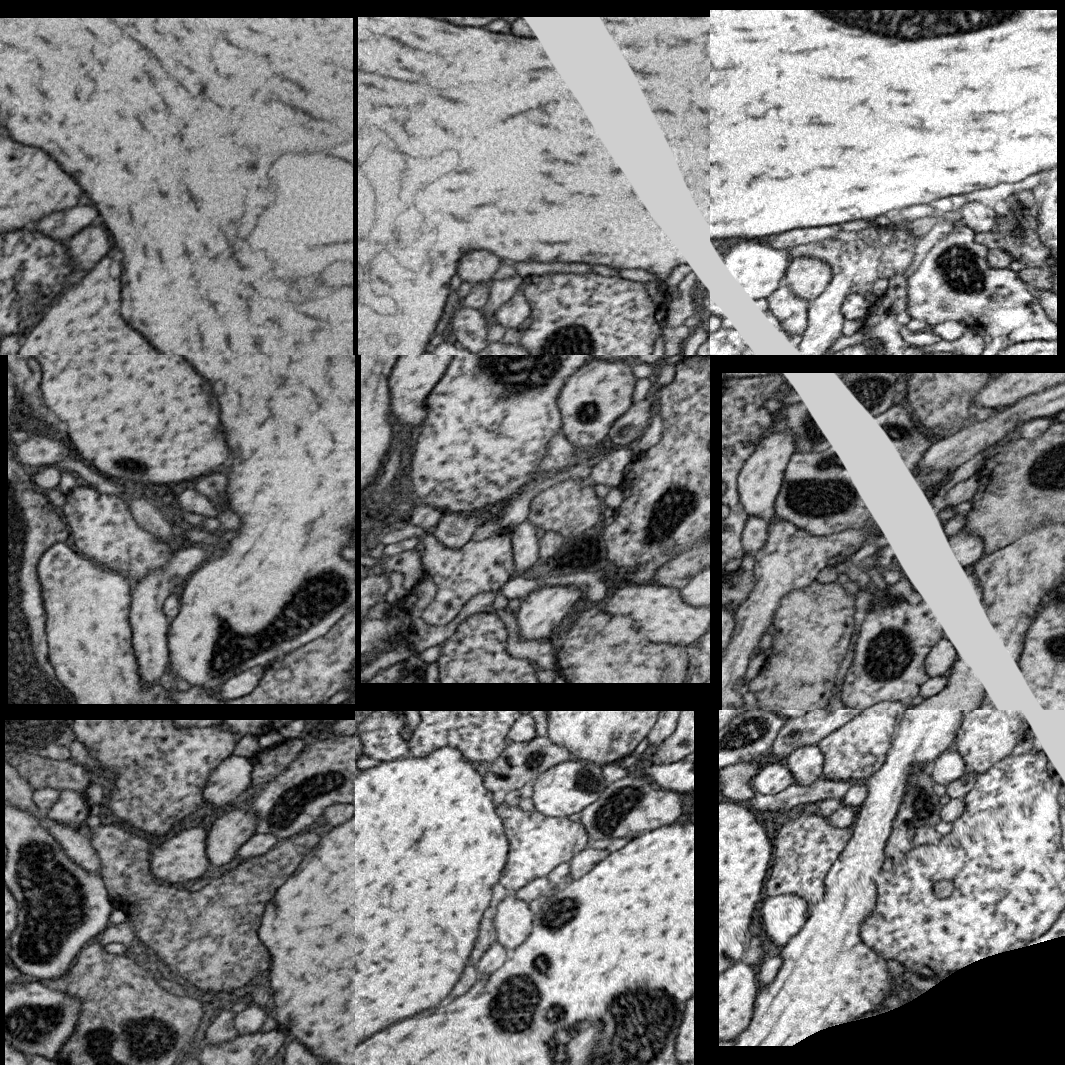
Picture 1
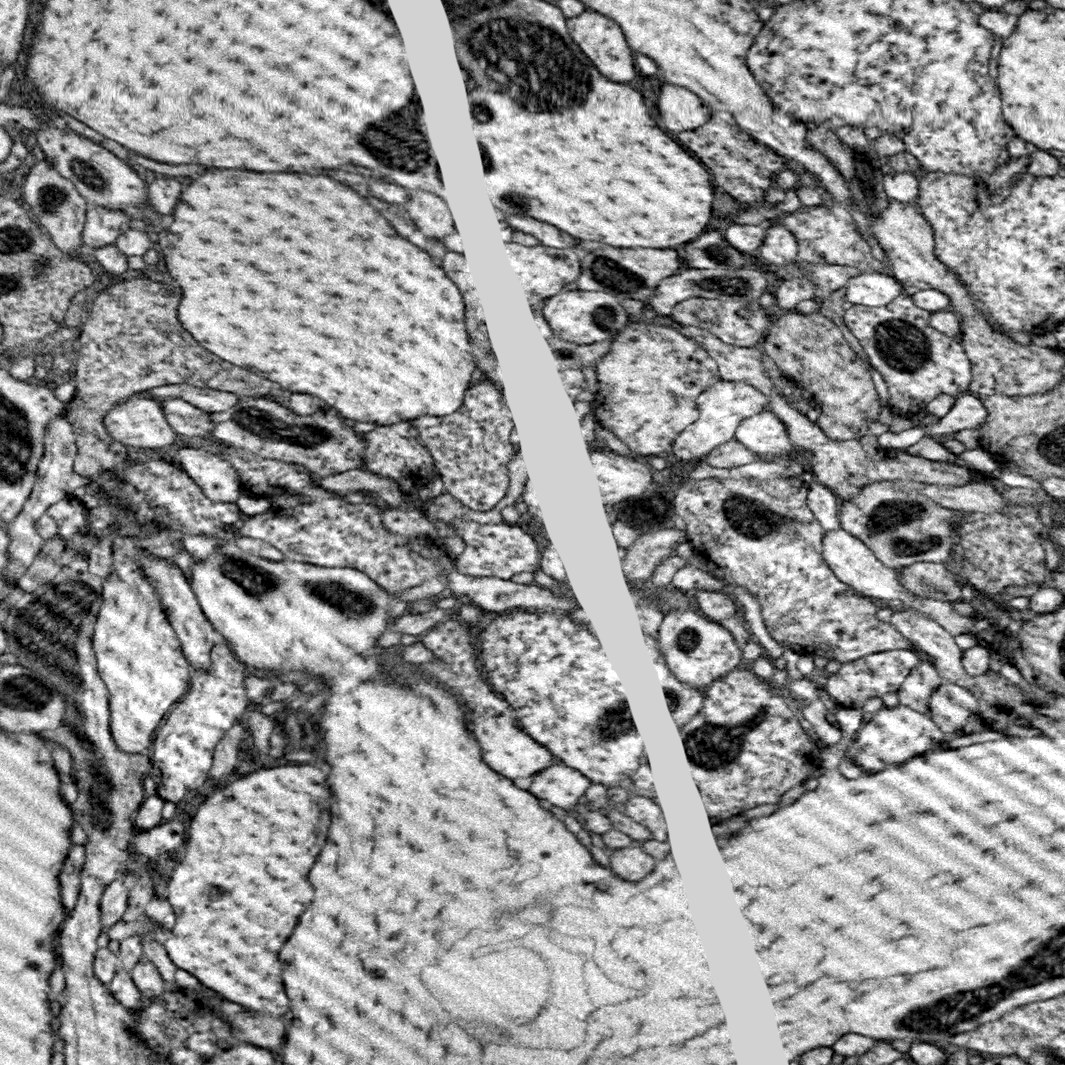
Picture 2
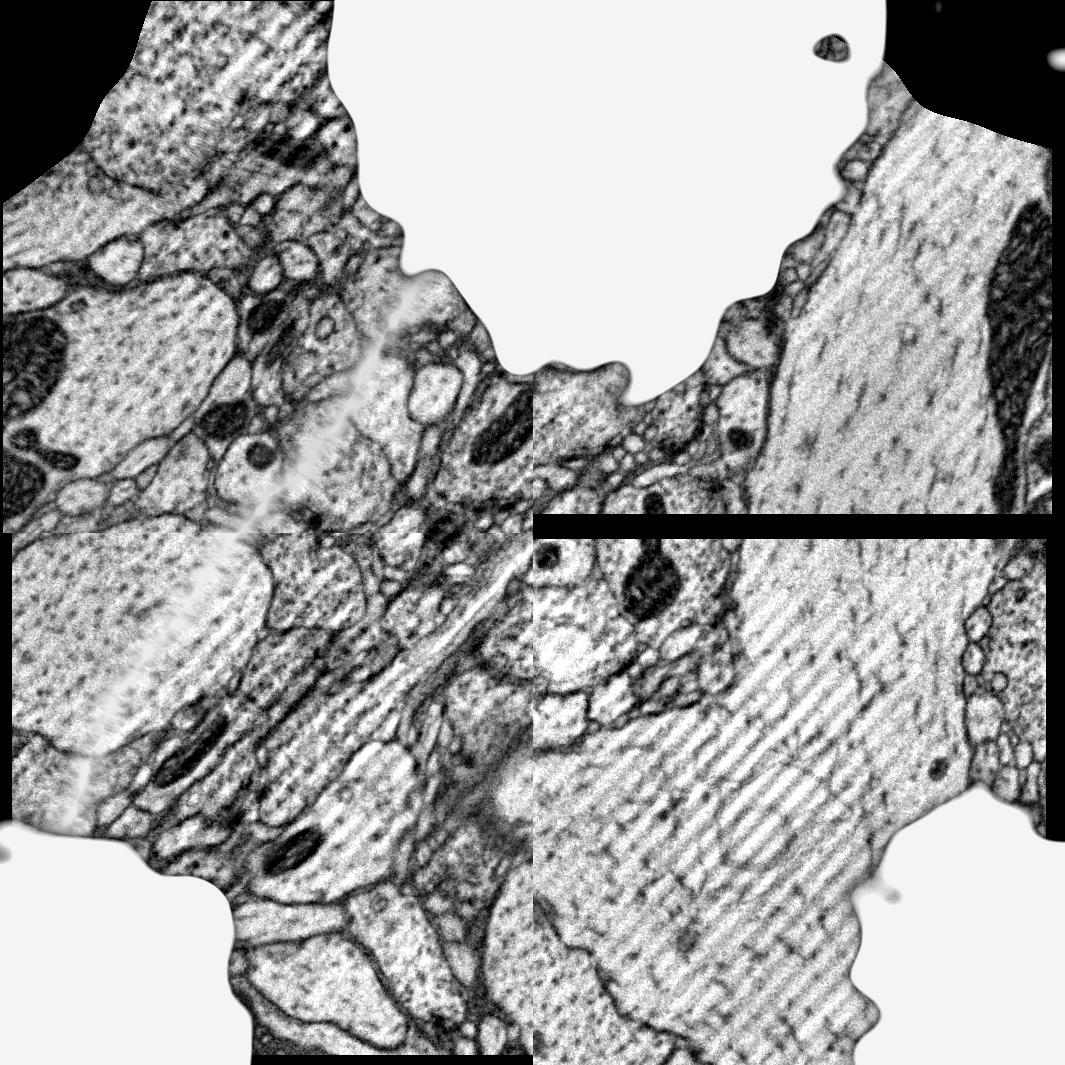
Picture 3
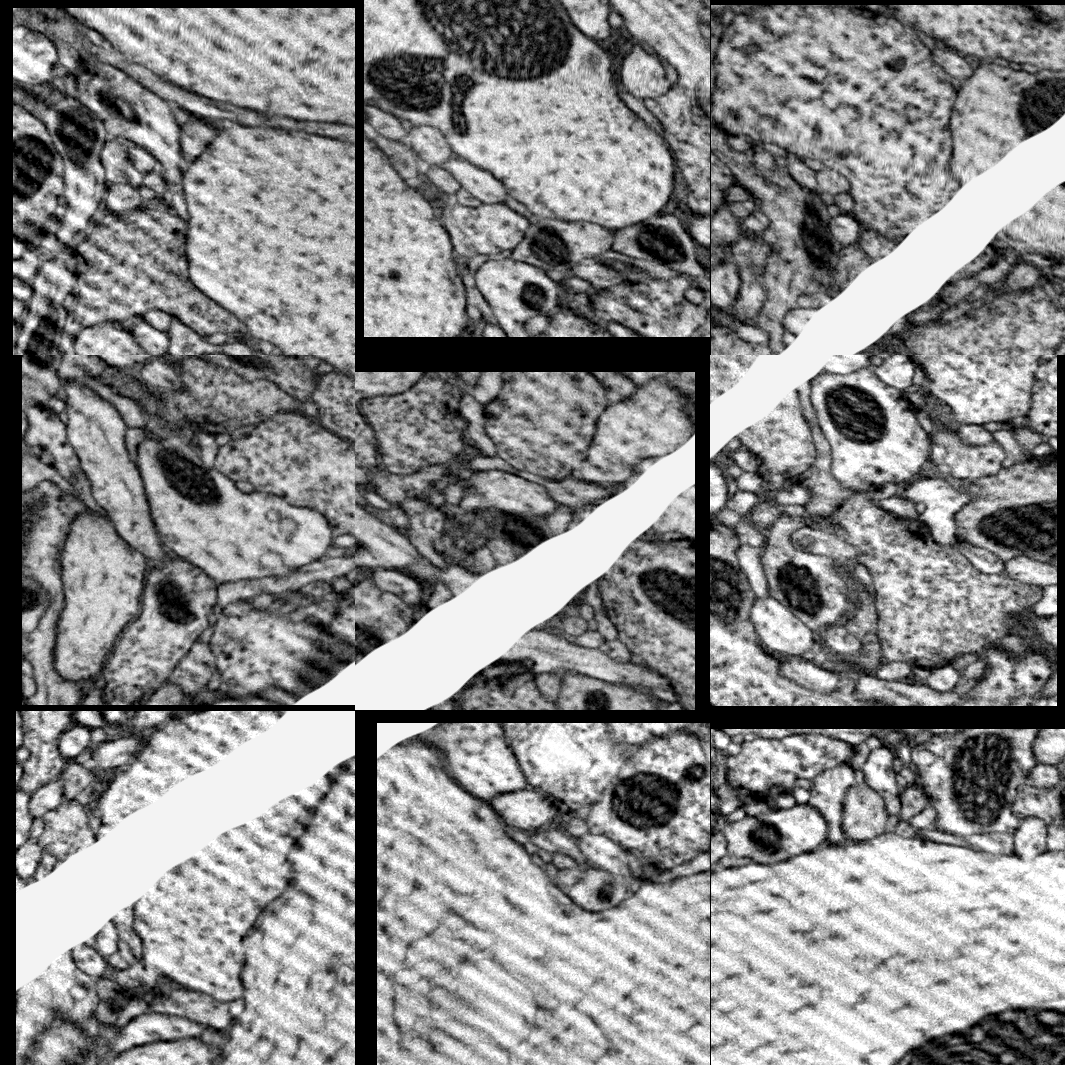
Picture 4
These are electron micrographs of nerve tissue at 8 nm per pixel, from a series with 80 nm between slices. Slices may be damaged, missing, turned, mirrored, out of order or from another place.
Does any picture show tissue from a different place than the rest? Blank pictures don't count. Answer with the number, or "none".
none

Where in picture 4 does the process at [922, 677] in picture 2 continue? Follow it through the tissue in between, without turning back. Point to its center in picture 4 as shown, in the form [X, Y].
[826, 791]

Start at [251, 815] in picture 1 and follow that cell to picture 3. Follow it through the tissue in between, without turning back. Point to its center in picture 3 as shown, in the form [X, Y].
[134, 822]

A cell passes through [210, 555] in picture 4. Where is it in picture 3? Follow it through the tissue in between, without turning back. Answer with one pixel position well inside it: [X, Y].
[347, 840]

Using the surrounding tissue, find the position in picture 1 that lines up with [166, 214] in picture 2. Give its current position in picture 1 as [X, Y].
[295, 1036]

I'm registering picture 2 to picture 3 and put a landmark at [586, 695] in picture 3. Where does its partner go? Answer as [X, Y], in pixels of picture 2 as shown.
[545, 758]

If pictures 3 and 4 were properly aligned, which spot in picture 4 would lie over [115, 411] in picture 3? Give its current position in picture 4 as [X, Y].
[519, 144]

